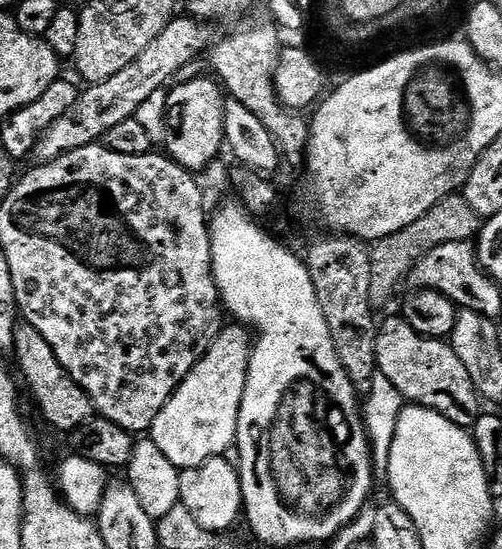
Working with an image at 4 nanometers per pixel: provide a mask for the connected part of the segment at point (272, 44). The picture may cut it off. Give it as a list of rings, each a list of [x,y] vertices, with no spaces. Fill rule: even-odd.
[[[268,21],[268,23],[247,23],[244,27],[229,32],[220,43],[218,40],[214,44],[215,69],[230,98],[245,104],[270,129],[275,142],[281,145],[286,154],[288,151],[291,155],[302,156],[311,137],[308,120],[302,119],[298,115],[300,113],[298,110],[280,103],[279,95],[275,92],[275,70],[279,64],[281,50],[278,30],[280,31],[280,28],[274,22]]]

